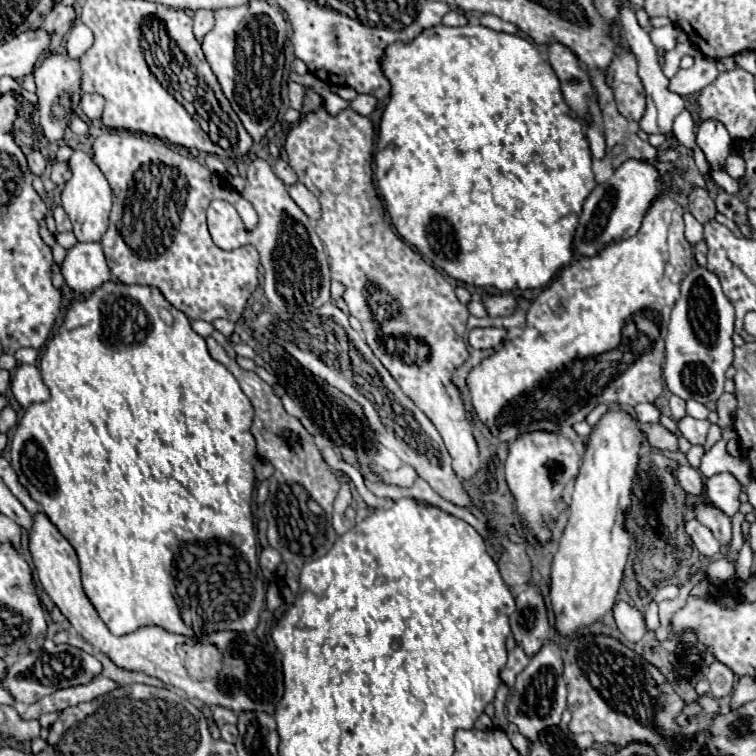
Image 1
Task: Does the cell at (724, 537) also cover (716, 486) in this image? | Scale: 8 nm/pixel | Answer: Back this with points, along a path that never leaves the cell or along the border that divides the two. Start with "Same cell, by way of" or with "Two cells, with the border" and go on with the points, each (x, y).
Two cells, with the border (704, 498), (707, 499), (709, 503), (712, 503), (716, 508), (719, 508), (722, 512), (724, 512), (726, 516), (729, 516), (731, 519)

